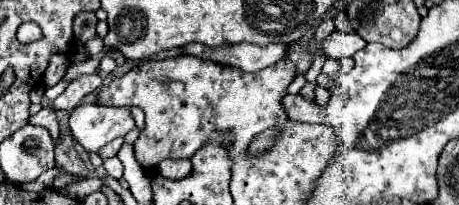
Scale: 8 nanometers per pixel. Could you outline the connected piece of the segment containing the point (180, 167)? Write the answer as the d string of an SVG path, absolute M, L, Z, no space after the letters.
M178 159L178 161L164 161L158 165L158 173L166 179L172 179L172 181L180 181L184 177L188 177L192 171L192 163L188 159Z

